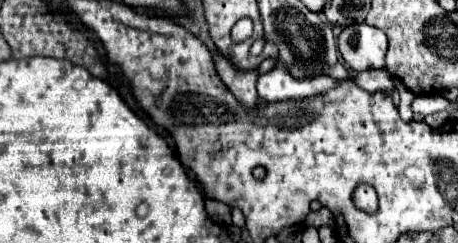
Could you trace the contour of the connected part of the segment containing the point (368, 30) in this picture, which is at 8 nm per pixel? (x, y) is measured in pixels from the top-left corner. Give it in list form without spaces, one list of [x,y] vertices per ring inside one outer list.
[[[367,23],[349,25],[339,33],[337,41],[343,61],[355,73],[385,67],[387,35],[381,29],[371,27]]]

